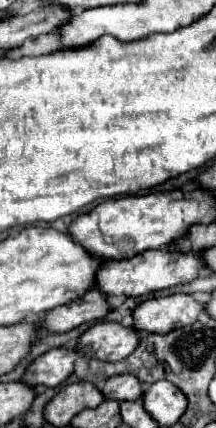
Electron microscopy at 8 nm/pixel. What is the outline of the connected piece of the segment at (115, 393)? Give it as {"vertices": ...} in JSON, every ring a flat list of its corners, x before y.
{"vertices":[[120,374,114,378,108,378,104,388,100,390,108,400,140,400,142,396,142,384,138,384,138,378,132,374]]}

